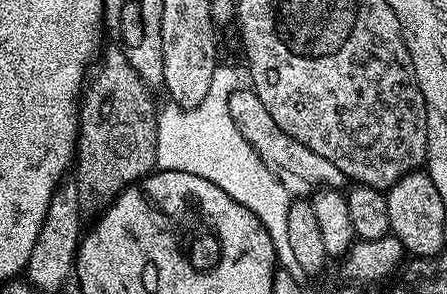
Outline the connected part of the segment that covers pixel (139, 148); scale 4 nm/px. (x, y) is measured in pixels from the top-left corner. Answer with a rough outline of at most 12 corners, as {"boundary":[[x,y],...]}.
{"boundary":[[108,46],[79,99],[75,181],[104,210],[157,166],[150,87]]}

